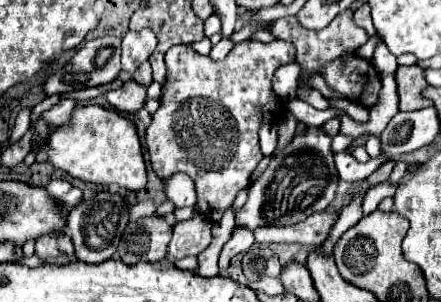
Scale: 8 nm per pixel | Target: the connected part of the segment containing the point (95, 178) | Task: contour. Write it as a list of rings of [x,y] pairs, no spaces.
[[[77,106],[71,114],[69,126],[57,128],[47,144],[47,156],[49,162],[63,170],[65,174],[79,178],[83,182],[91,184],[101,184],[101,186],[117,186],[123,190],[141,190],[147,184],[147,170],[145,170],[145,160],[141,152],[141,142],[137,136],[137,130],[131,120],[121,116],[117,110],[105,110],[101,106]]]

